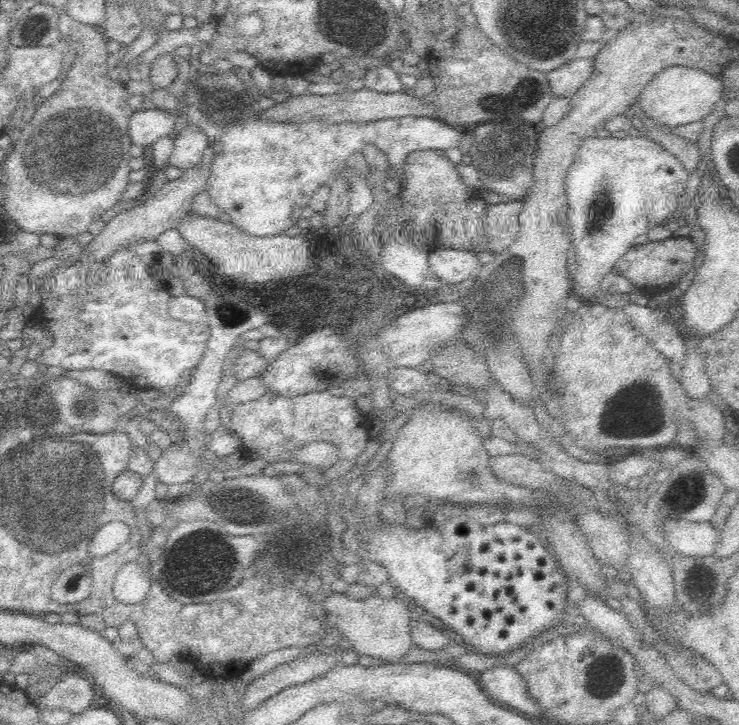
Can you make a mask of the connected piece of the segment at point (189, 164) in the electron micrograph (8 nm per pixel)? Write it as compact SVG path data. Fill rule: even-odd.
M188 121L187 126L175 132L175 146L168 165L182 170L192 168L201 162L208 146L209 141L202 127Z

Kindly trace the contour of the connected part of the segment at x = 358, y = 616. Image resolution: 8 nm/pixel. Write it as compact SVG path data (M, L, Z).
M336 594L334 600L324 604L328 612L336 612L336 628L340 630L343 638L347 638L352 644L352 652L358 654L366 654L366 656L376 656L376 658L384 658L388 662L396 662L400 660L408 648L412 646L412 633L410 625L412 625L412 616L408 602L396 594L392 598L384 598L384 596L368 596L364 600L352 600L344 594Z

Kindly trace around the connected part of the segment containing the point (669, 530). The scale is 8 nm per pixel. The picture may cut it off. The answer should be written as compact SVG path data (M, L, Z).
M670 518L663 526L667 547L684 556L712 556L717 546L718 531L710 522Z

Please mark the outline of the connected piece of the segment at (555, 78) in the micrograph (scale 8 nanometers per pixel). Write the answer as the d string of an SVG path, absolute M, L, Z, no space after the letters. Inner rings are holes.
M595 57L570 60L557 70L546 73L553 95L571 97L588 80L593 72Z

